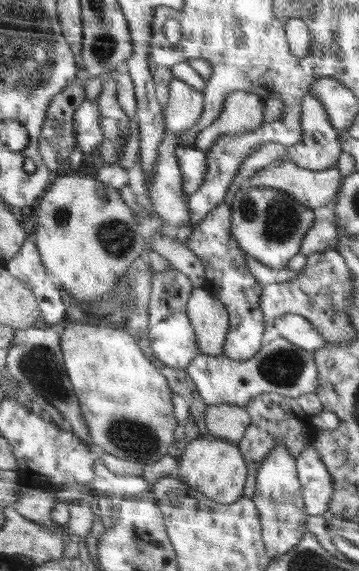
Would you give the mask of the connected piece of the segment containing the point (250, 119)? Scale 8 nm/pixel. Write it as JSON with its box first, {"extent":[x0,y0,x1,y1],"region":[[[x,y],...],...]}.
{"extent":[194,91,266,153],"region":[[[233,91],[224,100],[224,108],[216,120],[196,135],[194,145],[207,153],[221,135],[251,132],[263,126],[264,109],[266,103],[258,96]]]}

